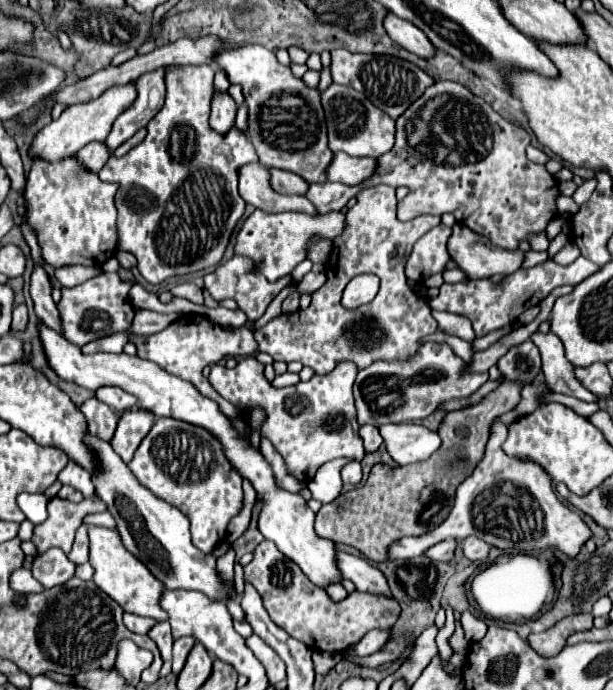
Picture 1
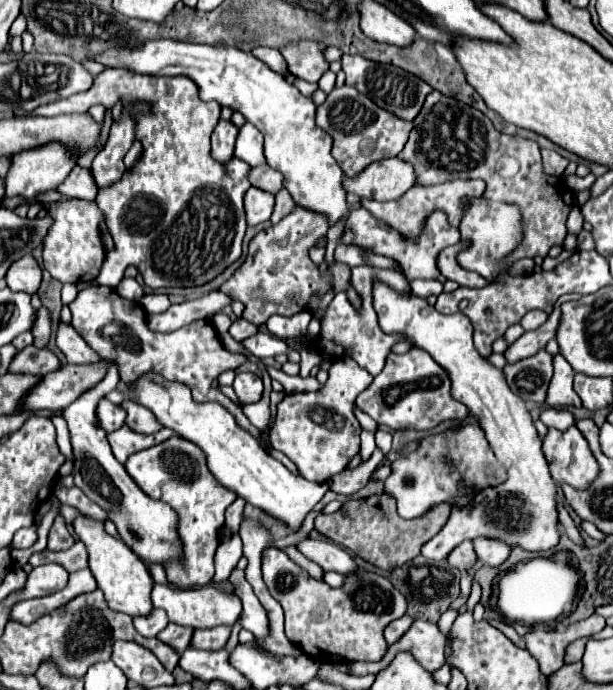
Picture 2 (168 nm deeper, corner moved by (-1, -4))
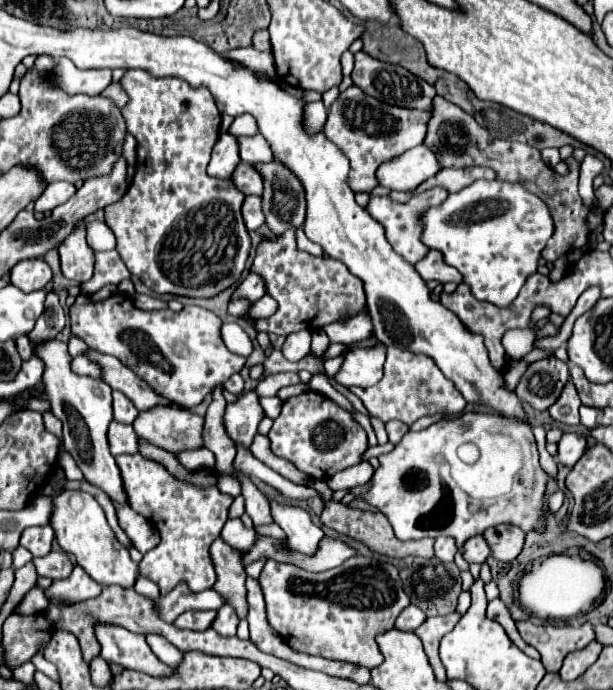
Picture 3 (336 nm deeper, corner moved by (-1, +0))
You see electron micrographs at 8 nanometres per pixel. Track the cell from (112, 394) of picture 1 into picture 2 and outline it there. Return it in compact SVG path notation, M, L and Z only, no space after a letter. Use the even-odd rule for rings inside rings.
M126 401L126 403L122 403L122 407L124 407L126 413L128 413L126 425L128 425L130 429L134 429L136 433L150 435L150 433L156 433L156 431L162 429L162 425L160 425L158 419L154 417L154 413L150 413L150 409L146 409L144 405L134 403L134 401Z

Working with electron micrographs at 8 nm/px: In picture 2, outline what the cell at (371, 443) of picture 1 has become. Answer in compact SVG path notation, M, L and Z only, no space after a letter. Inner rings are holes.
M378 429L376 431L376 445L382 449L382 453L386 455L392 449L392 433L388 433L386 429Z

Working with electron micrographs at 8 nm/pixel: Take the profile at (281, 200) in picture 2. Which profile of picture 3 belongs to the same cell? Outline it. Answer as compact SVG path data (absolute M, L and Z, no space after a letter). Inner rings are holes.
M280 161L258 163L256 167L266 177L262 197L266 223L272 233L278 235L290 227L302 227L306 201L300 181Z

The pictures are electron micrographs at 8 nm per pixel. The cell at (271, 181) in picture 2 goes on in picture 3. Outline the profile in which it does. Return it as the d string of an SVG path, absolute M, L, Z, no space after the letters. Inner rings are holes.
M240 163L236 167L236 171L232 173L232 179L234 179L234 183L238 183L238 189L242 189L242 193L246 193L246 195L262 195L264 177L260 175L260 171L254 165Z

